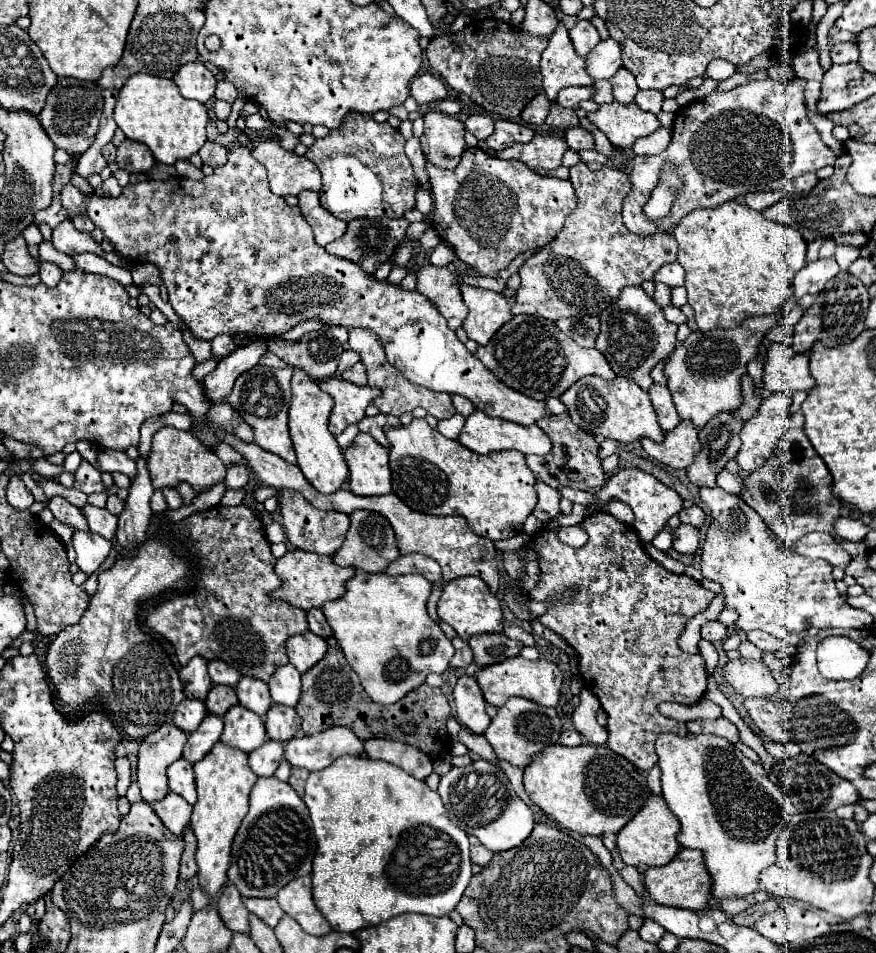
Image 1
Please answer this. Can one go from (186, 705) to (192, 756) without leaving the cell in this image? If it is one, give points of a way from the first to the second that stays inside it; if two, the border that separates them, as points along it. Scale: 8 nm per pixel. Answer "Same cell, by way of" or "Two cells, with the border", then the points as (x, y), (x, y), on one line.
Two cells, with the border (188, 735), (191, 732), (194, 732), (199, 727), (199, 724), (201, 724), (201, 722), (205, 719), (205, 716), (208, 713)

